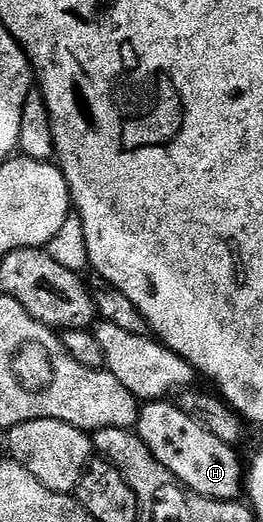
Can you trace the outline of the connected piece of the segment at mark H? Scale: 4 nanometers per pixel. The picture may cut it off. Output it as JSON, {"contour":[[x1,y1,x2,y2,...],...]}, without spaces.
{"contour":[[173,401,145,403,138,412,136,432,140,440,148,444,148,452,152,452,164,468,168,468,186,487,200,496,233,502,243,493,244,462,238,459,239,451,212,436,204,424,196,424,196,420,184,416]]}

